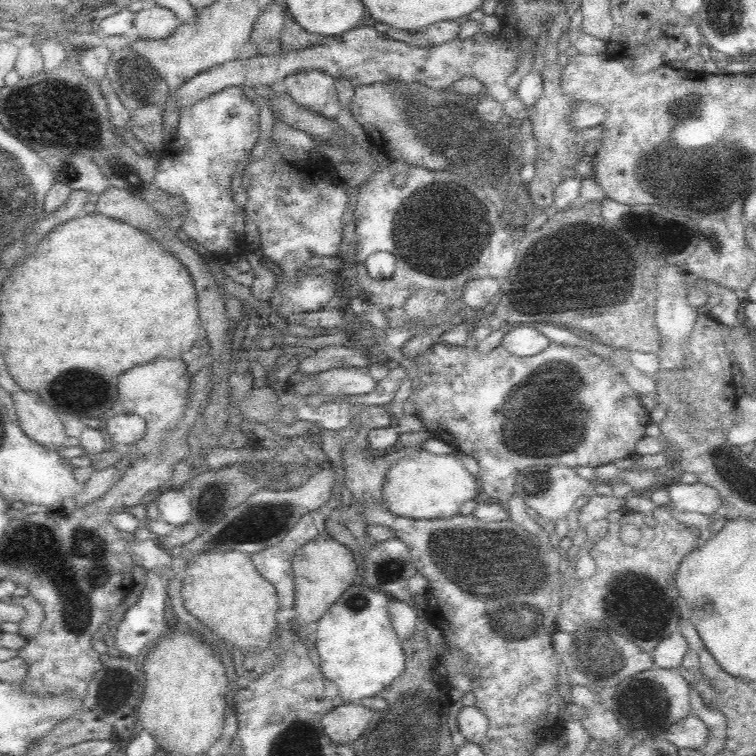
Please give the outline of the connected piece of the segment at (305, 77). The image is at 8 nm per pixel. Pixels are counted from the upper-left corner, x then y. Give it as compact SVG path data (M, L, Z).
M300 70L284 78L281 87L299 106L334 119L341 110L335 84L336 79L322 70Z

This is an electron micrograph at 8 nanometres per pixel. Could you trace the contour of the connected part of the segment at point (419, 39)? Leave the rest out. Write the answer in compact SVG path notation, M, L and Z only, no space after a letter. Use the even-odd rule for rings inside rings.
M459 20L438 22L436 25L427 26L425 30L412 34L404 32L404 30L394 30L392 26L380 22L372 23L372 25L373 28L376 28L379 36L406 42L410 46L430 49L455 40L461 30L460 23Z

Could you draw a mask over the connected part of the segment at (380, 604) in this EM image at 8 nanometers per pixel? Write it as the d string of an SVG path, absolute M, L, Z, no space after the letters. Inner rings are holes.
M354 584L317 620L315 648L320 655L319 669L322 676L327 681L334 682L339 689L338 701L340 698L350 698L350 702L370 698L388 686L404 670L405 653L387 611L389 600L389 595L372 590L366 584Z

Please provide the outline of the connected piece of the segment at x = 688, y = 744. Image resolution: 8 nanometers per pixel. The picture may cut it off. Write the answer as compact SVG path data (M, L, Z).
M694 712L684 715L684 718L671 724L665 730L665 733L665 738L677 749L692 748L703 750L706 740L708 740L708 727Z

